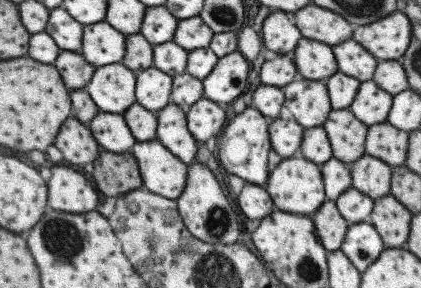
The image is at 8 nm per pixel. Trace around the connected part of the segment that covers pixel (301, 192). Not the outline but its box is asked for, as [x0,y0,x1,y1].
[264,154,325,216]

